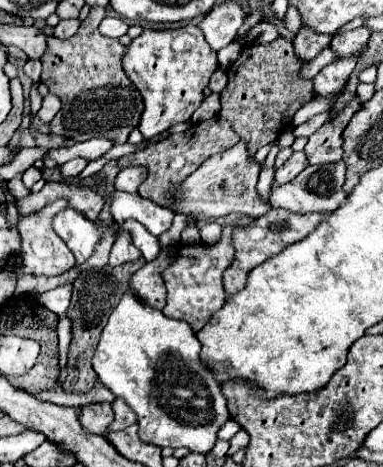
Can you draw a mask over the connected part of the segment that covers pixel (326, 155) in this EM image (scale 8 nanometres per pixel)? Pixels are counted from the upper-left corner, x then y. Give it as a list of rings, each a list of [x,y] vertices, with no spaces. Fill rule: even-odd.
[[[358,95],[348,101],[348,105],[328,123],[324,123],[314,135],[310,135],[304,151],[308,155],[308,161],[312,165],[324,165],[324,163],[338,163],[342,161],[344,149],[342,149],[342,131],[350,123],[352,115],[360,109]]]

